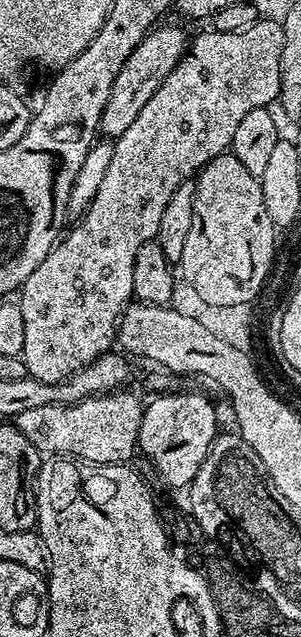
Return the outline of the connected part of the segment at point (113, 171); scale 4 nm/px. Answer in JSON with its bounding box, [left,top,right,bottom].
[17,17,282,383]

